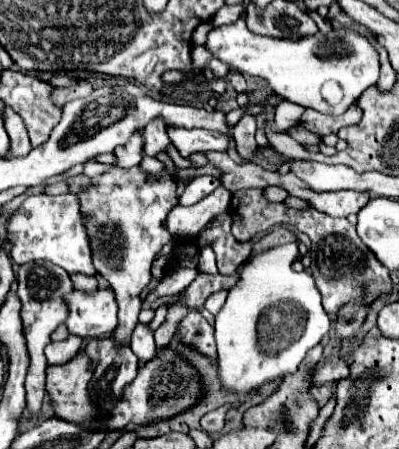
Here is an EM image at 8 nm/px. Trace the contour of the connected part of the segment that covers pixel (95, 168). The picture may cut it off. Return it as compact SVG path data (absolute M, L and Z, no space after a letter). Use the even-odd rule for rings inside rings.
M92 160L86 162L83 166L83 174L89 178L93 178L106 173L114 167L112 164L102 164Z

